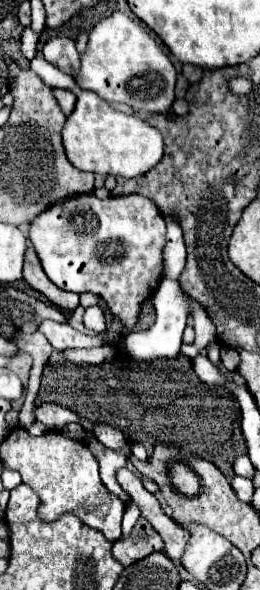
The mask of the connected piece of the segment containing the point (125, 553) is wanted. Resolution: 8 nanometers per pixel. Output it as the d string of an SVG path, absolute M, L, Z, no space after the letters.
M138 520L130 532L130 536L120 538L112 546L112 554L116 560L120 560L124 566L130 566L142 558L146 558L152 552L162 552L164 542L160 536L156 536L156 530L148 520Z

